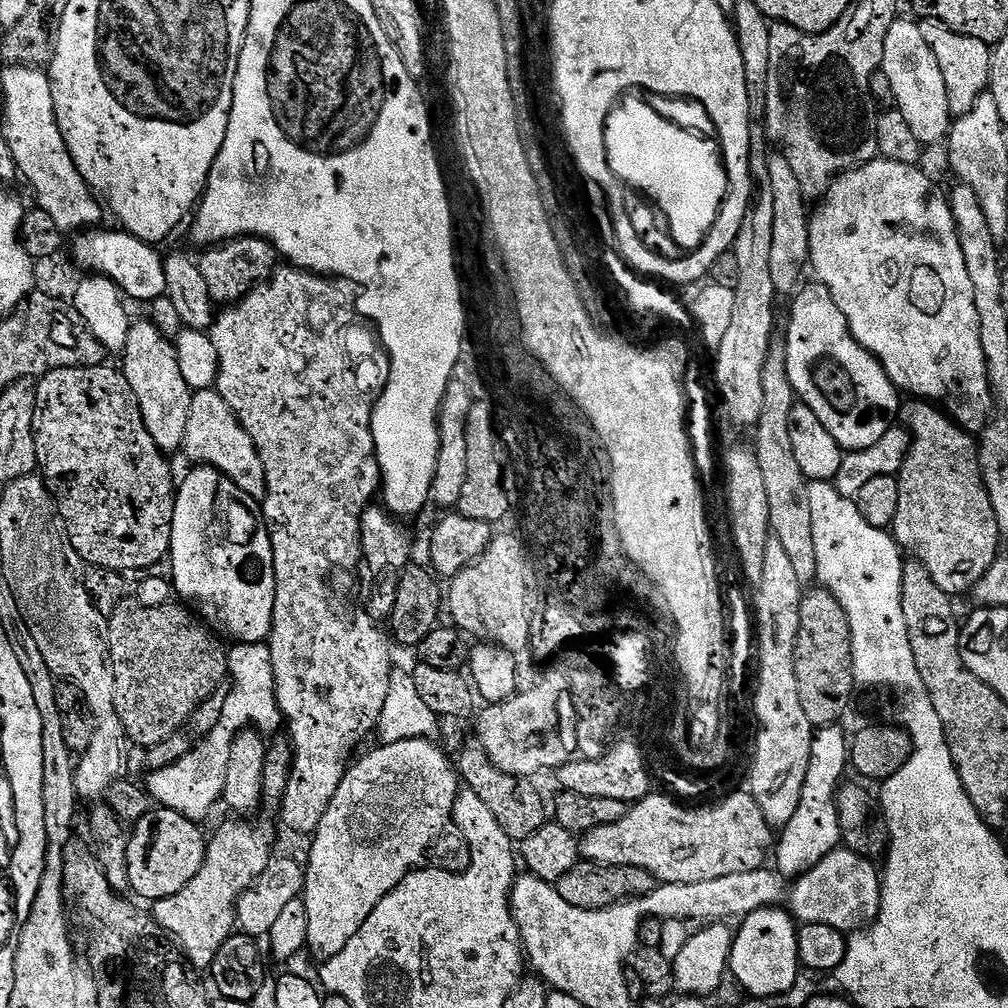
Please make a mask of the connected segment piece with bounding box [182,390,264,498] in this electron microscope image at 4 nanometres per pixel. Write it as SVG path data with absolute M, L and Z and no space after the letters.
M200 390L193 395L192 413L190 414L190 422L186 426L186 438L184 439L182 452L183 455L186 454L193 460L191 462L193 465L217 468L224 476L229 476L248 497L263 497L264 467L262 466L260 451L256 449L250 434L240 424L240 419L236 417L234 410L223 400L219 392L215 390Z

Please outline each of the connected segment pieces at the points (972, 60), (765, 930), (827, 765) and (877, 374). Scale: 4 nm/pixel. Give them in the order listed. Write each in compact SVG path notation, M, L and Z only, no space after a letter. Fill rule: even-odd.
M924 18L919 21L919 25L922 38L926 38L926 46L930 46L934 58L938 58L938 70L942 70L942 78L946 82L946 98L950 98L953 117L966 115L989 87L992 78L992 48L978 38L950 30L950 26L941 20Z
M780 906L763 908L743 917L739 924L740 929L737 927L734 932L728 970L739 984L741 993L758 999L788 993L802 976L796 937L798 924L791 911Z
M829 726L815 729L812 733L810 766L806 770L802 798L798 798L798 810L794 810L794 818L784 824L774 844L774 868L785 878L805 876L811 868L818 866L818 862L822 862L822 858L826 858L826 854L841 847L836 792L845 779L844 771L850 768L850 736L842 729Z
M819 282L811 283L805 283L795 293L796 301L793 302L792 313L788 316L788 340L783 341L788 381L799 403L810 406L810 410L818 414L818 422L822 422L822 426L830 430L841 449L857 452L874 446L874 442L878 442L878 438L882 438L882 434L886 434L893 427L902 396L890 382L883 366L852 337L846 318L842 310L838 310L838 302L834 302L827 286Z

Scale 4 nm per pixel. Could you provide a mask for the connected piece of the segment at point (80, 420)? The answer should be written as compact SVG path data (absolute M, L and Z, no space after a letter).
M97 366L94 368L59 368L39 377L36 386L36 409L32 432L36 436L36 462L39 475L44 477L44 484L50 490L58 510L68 527L70 542L74 550L83 558L85 565L93 568L105 568L115 572L131 574L143 568L152 570L160 559L169 555L172 547L172 523L174 522L174 506L176 505L177 481L172 481L172 468L167 464L165 453L150 438L150 430L146 430L146 422L142 418L142 410L138 406L138 398L134 390L130 390L130 382L126 382L123 371L119 367Z

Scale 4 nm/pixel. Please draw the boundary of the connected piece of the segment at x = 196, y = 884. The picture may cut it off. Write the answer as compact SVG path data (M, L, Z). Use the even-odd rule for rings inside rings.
M232 818L229 824L222 825L207 841L202 870L178 894L151 905L150 915L187 956L193 969L211 969L222 942L230 939L237 927L237 902L274 859L272 843L276 840L276 828L268 820L256 819L260 818Z

